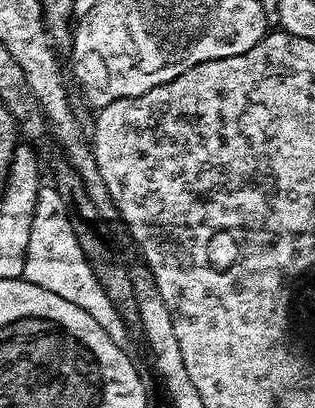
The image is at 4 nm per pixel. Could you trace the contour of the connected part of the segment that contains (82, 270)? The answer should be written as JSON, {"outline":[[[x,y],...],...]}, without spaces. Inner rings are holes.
{"outline":[[[43,186],[38,189],[36,210],[32,218],[32,234],[28,234],[28,250],[22,276],[36,286],[44,286],[44,290],[52,290],[52,294],[60,294],[60,298],[68,298],[80,310],[88,310],[96,322],[108,334],[108,338],[122,342],[127,339],[127,331],[121,317],[109,300],[108,295],[100,286],[86,261],[84,252],[72,232],[71,223],[66,217],[64,198],[53,186]]]}

